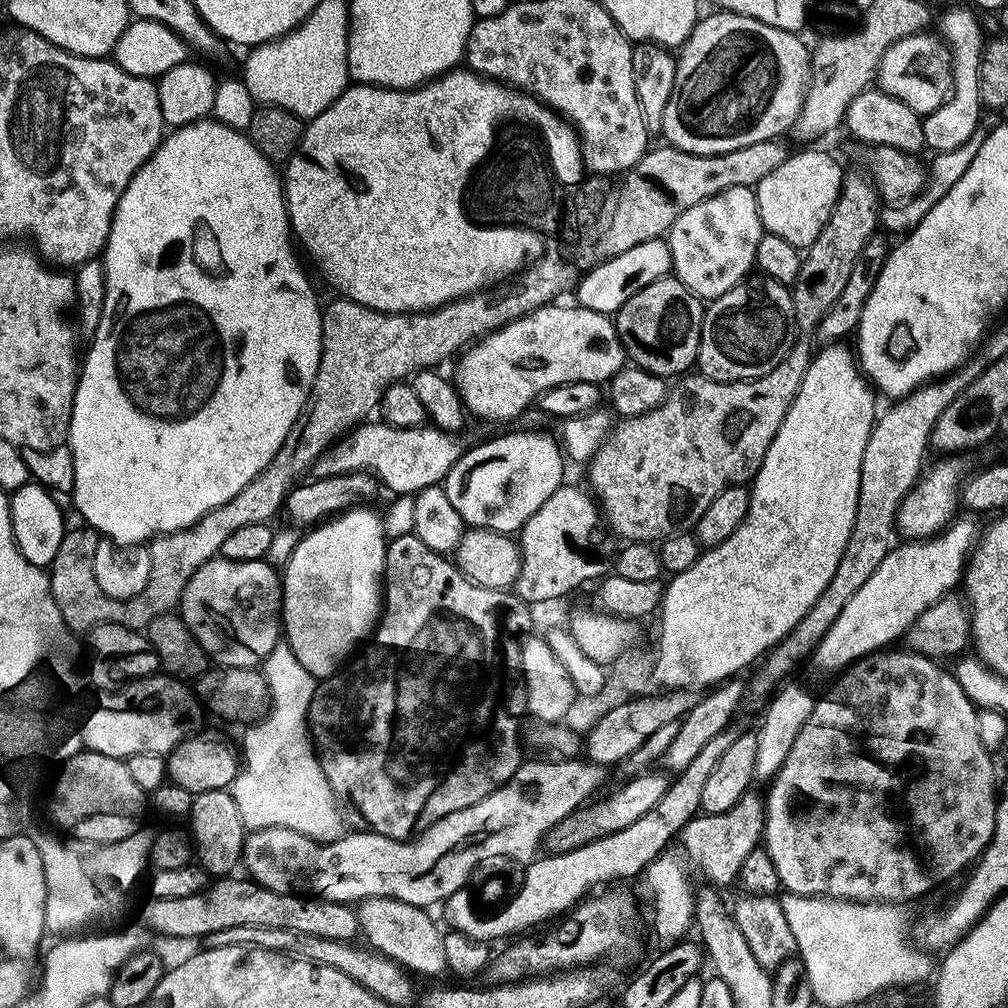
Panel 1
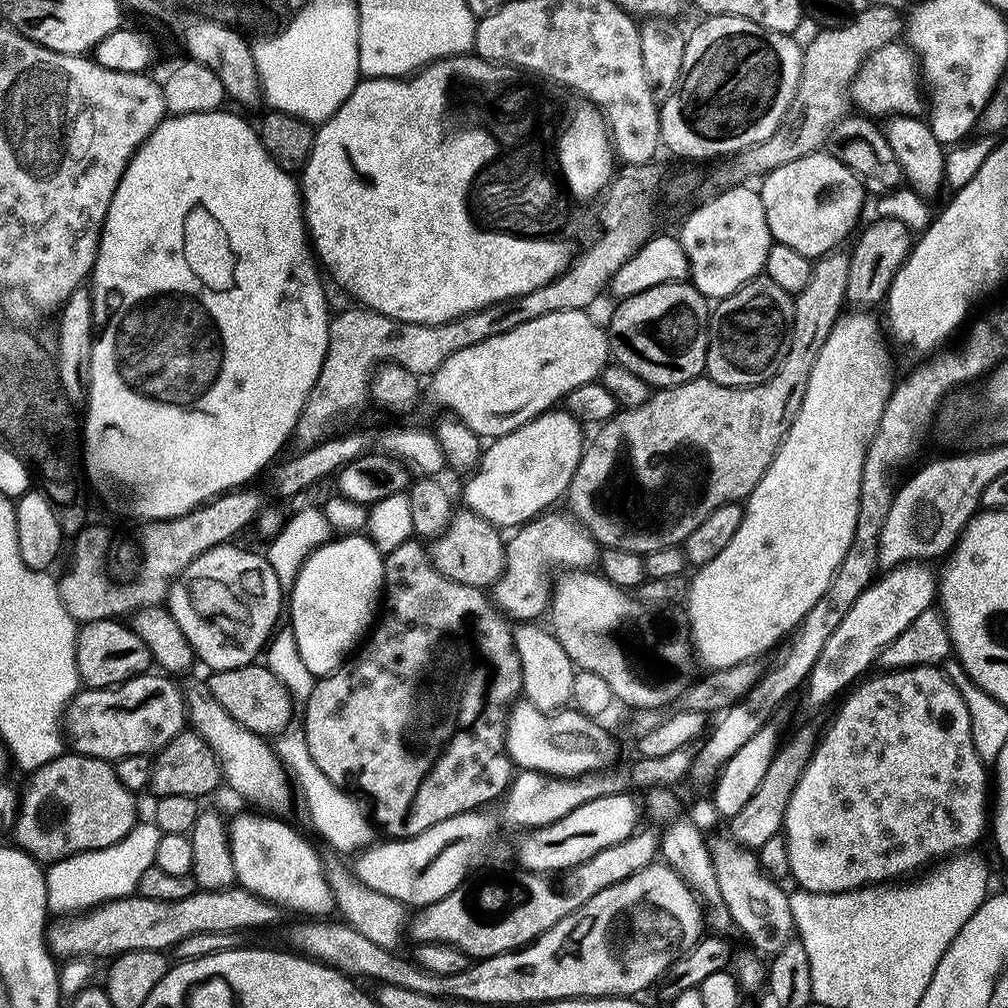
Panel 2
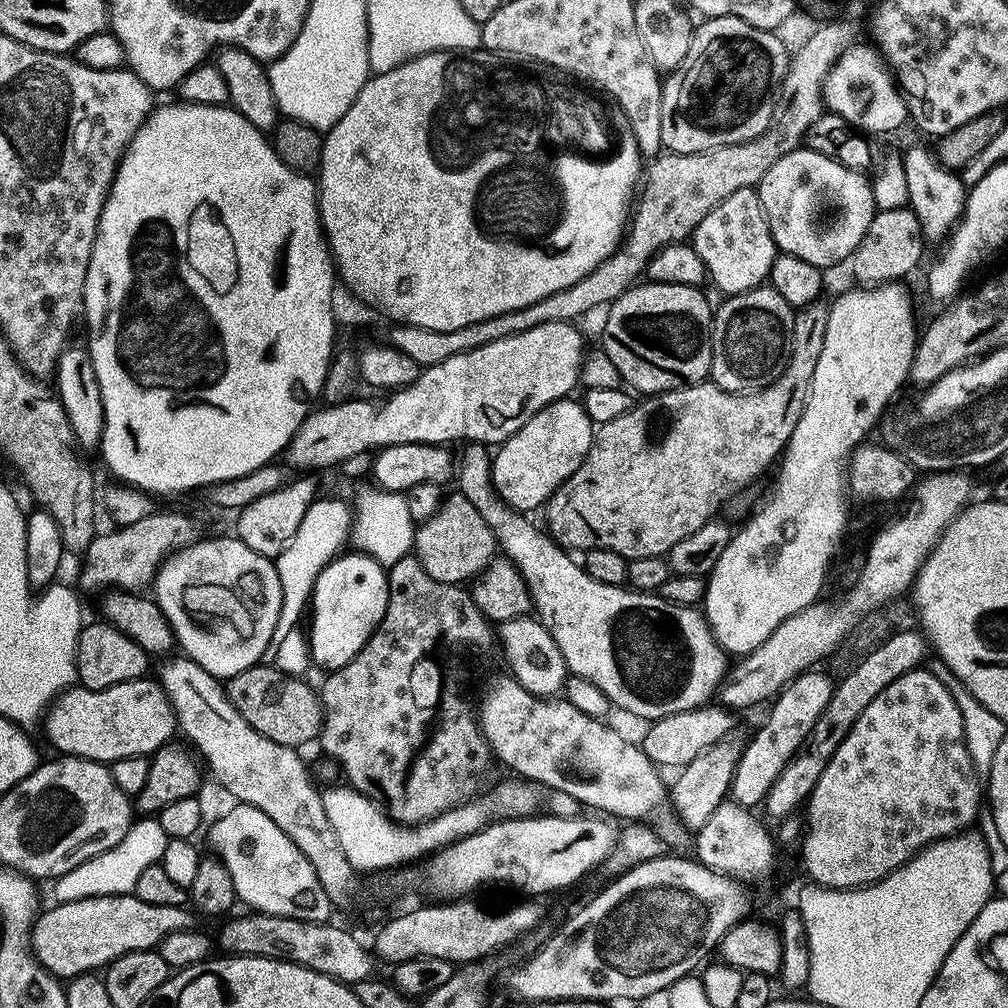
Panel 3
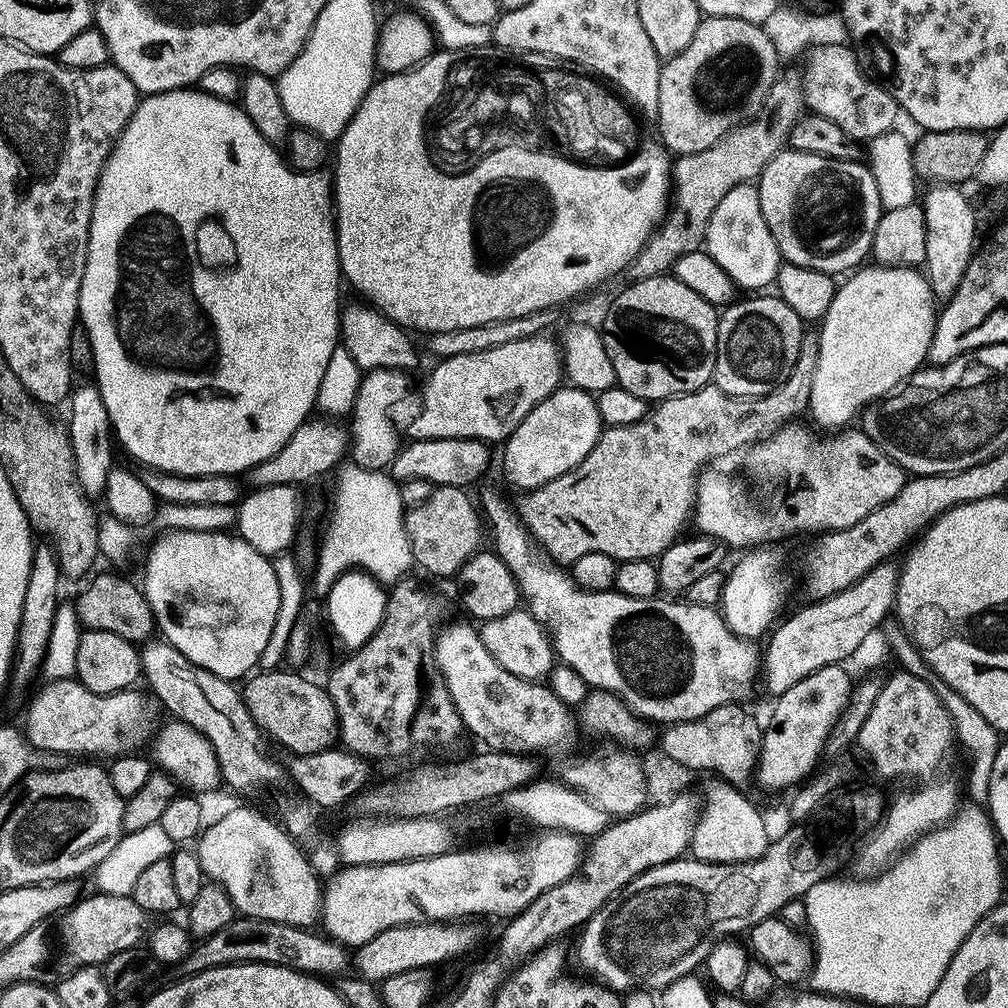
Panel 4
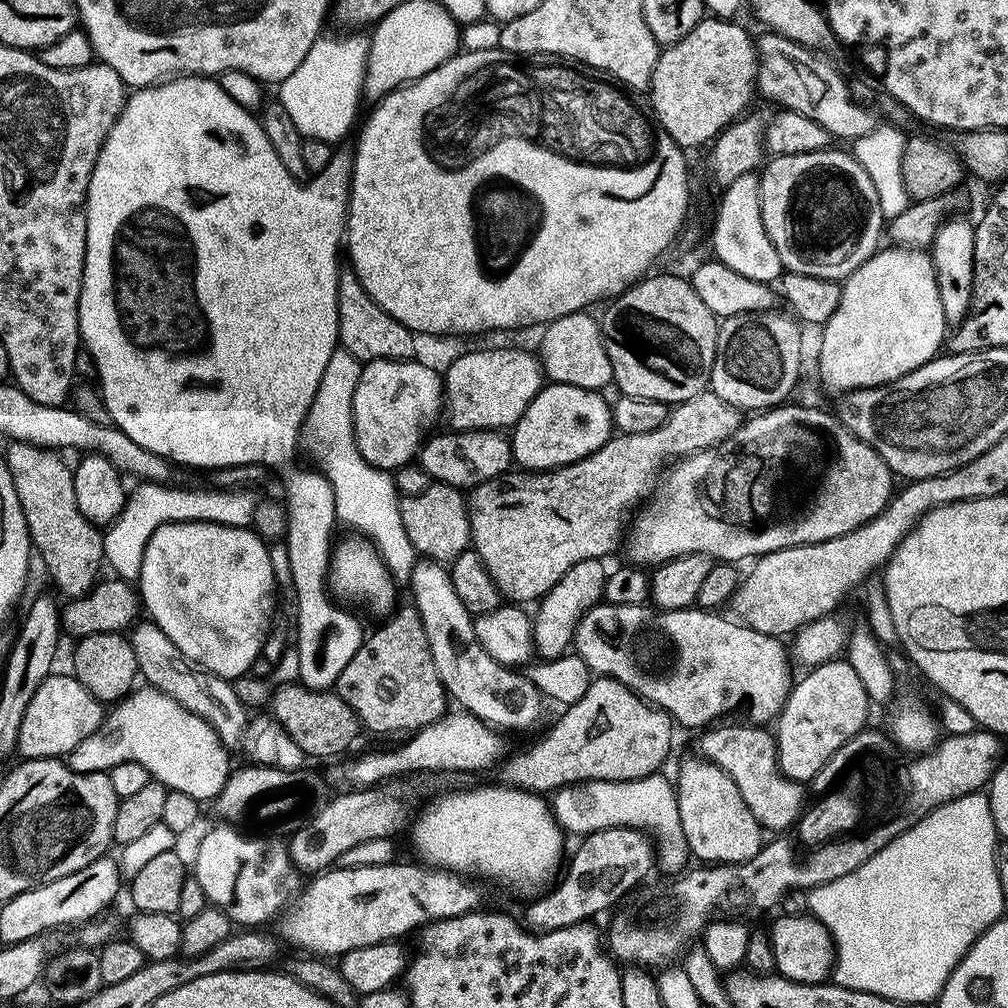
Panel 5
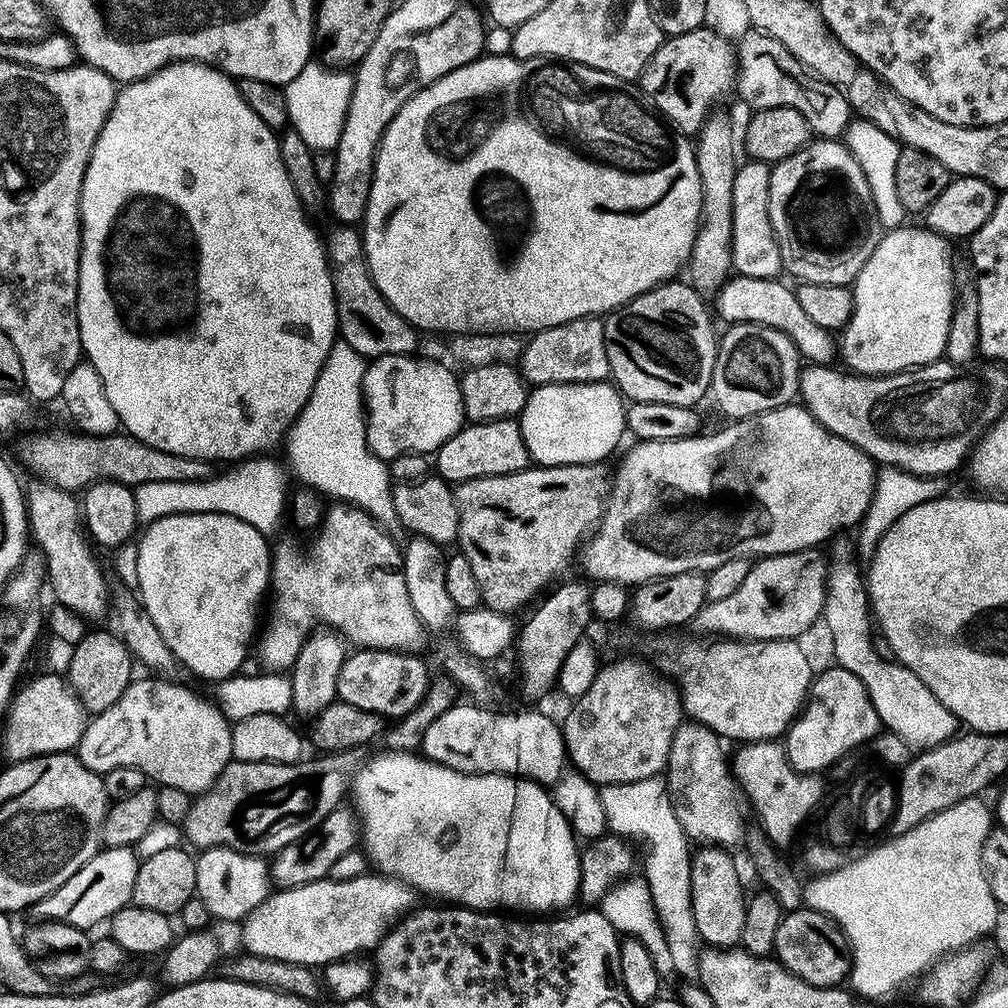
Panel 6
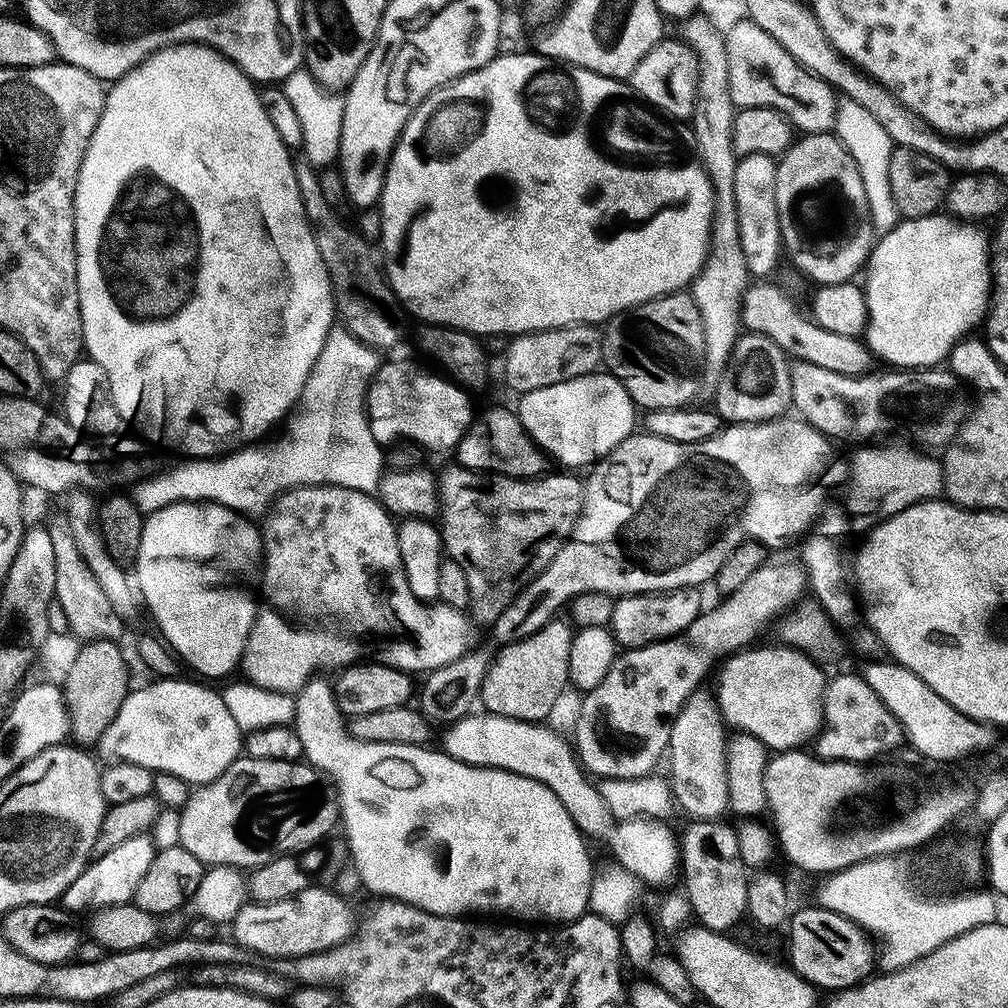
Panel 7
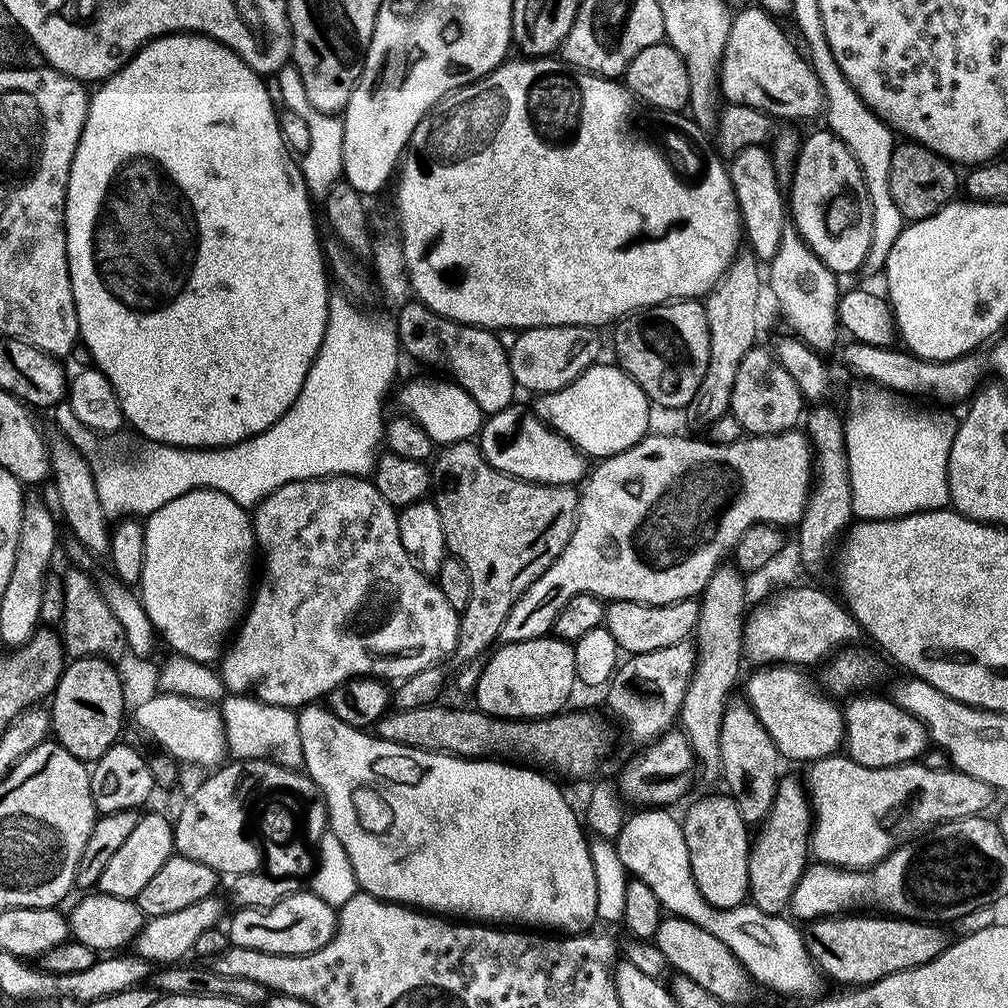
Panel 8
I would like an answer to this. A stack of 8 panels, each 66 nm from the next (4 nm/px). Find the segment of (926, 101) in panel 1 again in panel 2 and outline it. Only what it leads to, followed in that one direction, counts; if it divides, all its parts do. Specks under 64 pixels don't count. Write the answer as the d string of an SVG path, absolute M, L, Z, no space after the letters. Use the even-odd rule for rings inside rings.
M893 42L874 50L864 59L850 85L850 100L869 118L920 116L926 108L925 97L924 100L920 97L920 84L922 88L922 76L912 49L907 43Z

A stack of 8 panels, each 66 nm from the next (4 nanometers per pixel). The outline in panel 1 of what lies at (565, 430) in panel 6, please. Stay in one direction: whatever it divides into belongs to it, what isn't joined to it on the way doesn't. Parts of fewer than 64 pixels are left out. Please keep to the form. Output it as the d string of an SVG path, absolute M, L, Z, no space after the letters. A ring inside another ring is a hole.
M508 432L473 448L471 445L454 462L442 485L465 525L516 534L542 502L565 483L564 464L566 457L555 435Z

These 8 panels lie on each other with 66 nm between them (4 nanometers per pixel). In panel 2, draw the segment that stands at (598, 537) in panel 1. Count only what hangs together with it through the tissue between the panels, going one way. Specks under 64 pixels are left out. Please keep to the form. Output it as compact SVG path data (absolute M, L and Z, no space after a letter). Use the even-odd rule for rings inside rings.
M548 510L521 525L505 543L504 572L490 589L497 608L516 622L537 621L552 603L554 577L564 570L592 570L597 567L601 545L567 511Z

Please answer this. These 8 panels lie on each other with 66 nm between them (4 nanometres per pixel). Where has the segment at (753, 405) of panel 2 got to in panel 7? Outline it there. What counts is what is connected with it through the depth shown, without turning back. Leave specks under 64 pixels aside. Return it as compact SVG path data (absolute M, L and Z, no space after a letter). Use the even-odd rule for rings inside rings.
M461 464L450 466L438 476L440 486L440 511L438 527L447 559L458 562L465 571L469 583L470 616L477 625L495 625L502 610L552 561L554 554L563 546L576 519L584 510L585 481L568 470L556 470L551 474L521 478L518 476L498 476L490 472L475 472L473 468L463 468Z

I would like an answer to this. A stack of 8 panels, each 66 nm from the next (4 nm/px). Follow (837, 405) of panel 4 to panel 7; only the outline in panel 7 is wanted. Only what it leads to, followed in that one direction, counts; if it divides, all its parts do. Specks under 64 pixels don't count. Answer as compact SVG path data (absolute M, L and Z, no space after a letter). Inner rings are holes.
M933 214L912 219L901 219L899 223L893 226L893 229L885 236L879 237L875 241L874 247L866 261L866 273L868 272L868 281L863 281L864 300L868 303L868 322L866 325L866 345L873 357L877 361L885 360L885 365L895 366L900 370L928 370L939 362L947 361L952 348L959 340L964 339L966 333L969 333L975 324L983 325L985 323L989 301L992 299L992 269L990 267L990 236L984 233L983 227L977 226L972 222L965 222L959 218L953 218L951 215Z

